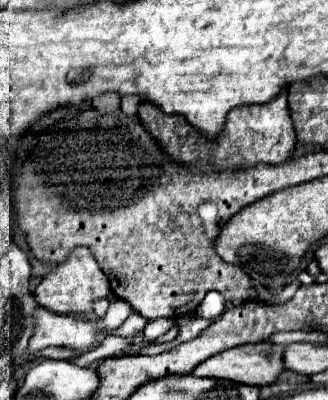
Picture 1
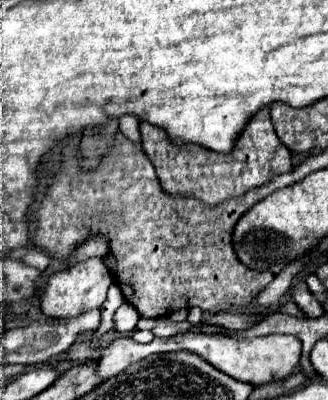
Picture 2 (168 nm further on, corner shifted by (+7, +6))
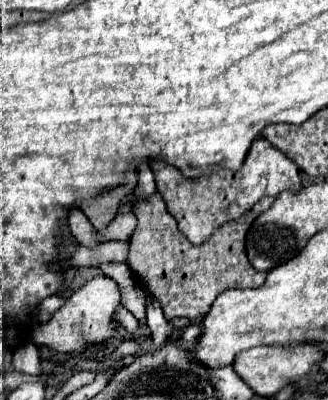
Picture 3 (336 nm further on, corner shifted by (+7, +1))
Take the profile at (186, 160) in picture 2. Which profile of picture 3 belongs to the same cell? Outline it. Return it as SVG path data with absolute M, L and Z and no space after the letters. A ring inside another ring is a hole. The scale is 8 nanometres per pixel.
M259 135L253 141L241 169L237 171L221 169L191 179L165 161L151 159L149 167L155 175L155 183L159 193L163 195L167 211L177 219L177 225L185 233L185 237L195 245L203 243L225 221L233 221L241 217L241 213L251 209L251 205L257 203L263 195L277 197L285 189L291 191L301 189L301 177L297 165L293 165L293 161L289 161L279 149L269 145L269 141L263 135Z

